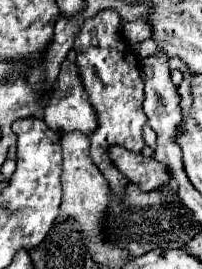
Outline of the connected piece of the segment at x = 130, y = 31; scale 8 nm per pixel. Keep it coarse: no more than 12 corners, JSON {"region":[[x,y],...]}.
{"region":[[143,19],[123,25],[131,45],[149,39],[151,27]]}

